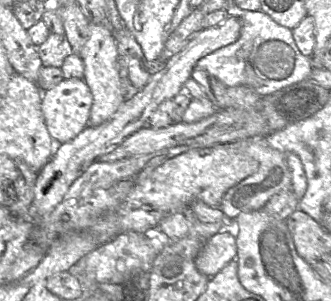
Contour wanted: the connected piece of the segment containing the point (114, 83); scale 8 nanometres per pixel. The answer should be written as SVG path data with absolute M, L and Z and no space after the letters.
M90 22L89 38L78 54L84 63L83 80L93 95L88 125L96 127L110 119L126 100L125 87L118 70L117 41L109 25Z

